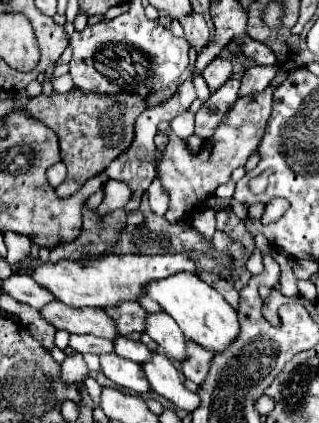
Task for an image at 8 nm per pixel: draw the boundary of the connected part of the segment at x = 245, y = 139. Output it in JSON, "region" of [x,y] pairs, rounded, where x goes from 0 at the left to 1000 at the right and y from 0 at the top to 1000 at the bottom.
{"region":[[[871,165],[871,175],[853,184],[853,194],[846,194],[846,203],[834,203],[834,213],[746,232],[734,241],[734,251],[702,270],[702,279],[683,293],[671,322],[639,331],[639,340],[633,340],[633,350],[614,369],[596,369],[583,359],[577,336],[558,336],[558,322],[533,307],[527,293],[502,298],[502,312],[527,317],[527,326],[533,326],[527,345],[520,345],[520,359],[514,359],[514,369],[502,378],[502,392],[495,392],[502,426],[520,444],[520,454],[533,459],[533,487],[527,487],[527,501],[520,501],[527,525],[552,530],[564,511],[608,501],[627,487],[627,478],[639,478],[639,468],[671,459],[671,449],[690,435],[715,430],[721,411],[740,397],[765,392],[777,383],[777,374],[809,355],[809,345],[821,336],[821,322],[828,322],[828,307],[834,307],[834,293],[840,293],[840,279],[853,270],[859,213],[897,184],[903,184],[903,170]]]}

